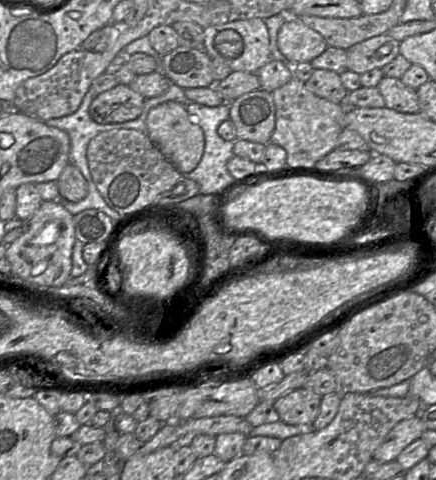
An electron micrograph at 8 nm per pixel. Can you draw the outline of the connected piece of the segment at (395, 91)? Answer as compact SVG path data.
M383 77L377 86L385 107L401 113L419 113L417 90L406 86L401 79Z

